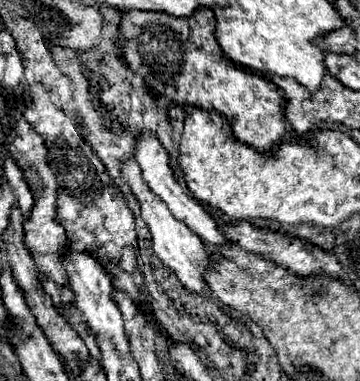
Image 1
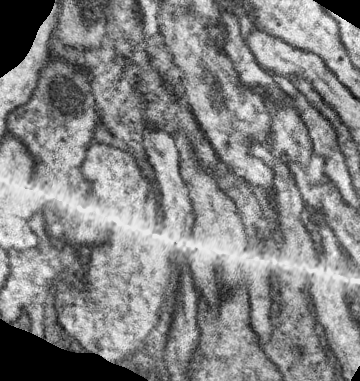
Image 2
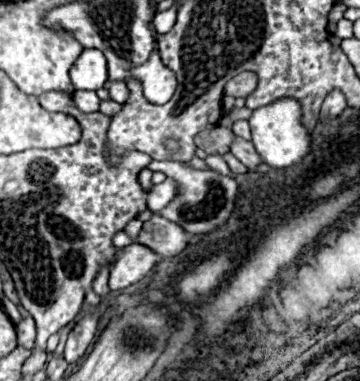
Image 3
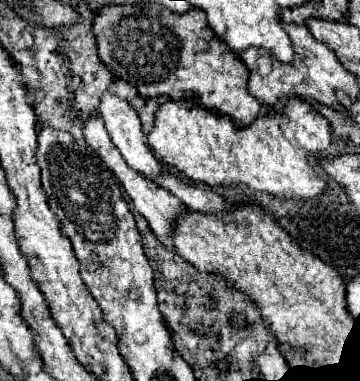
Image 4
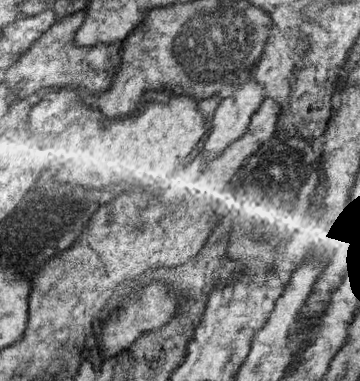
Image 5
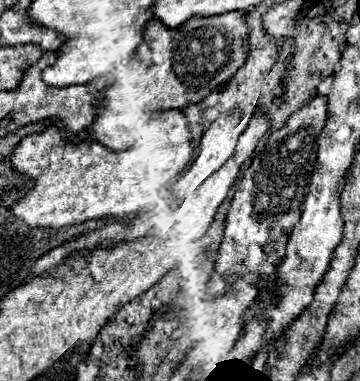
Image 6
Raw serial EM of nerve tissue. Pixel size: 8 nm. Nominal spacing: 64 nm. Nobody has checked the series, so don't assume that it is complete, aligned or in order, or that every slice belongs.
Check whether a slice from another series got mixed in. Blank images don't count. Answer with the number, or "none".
3

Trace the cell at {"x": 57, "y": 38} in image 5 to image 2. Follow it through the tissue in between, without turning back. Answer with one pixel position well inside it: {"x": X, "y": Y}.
{"x": 26, "y": 289}

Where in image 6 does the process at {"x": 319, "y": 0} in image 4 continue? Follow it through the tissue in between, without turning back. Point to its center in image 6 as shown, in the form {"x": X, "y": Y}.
{"x": 15, "y": 30}

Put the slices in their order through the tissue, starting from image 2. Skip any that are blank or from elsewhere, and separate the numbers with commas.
2, 1, 6, 4, 5

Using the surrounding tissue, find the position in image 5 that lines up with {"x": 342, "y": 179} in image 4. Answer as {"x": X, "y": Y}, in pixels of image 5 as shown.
{"x": 25, "y": 170}

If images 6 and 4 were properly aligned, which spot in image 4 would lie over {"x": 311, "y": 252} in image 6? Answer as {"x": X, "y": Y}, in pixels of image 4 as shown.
{"x": 53, "y": 265}

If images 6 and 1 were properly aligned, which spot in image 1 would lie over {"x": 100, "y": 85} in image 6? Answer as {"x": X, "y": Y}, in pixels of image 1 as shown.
{"x": 265, "y": 73}

